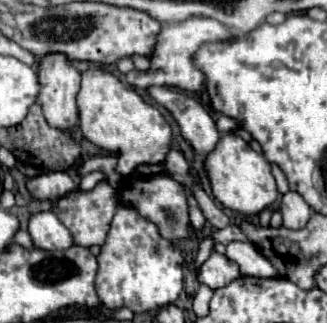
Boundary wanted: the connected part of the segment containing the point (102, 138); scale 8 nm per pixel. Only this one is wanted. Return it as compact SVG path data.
M100 68L82 74L82 90L78 94L80 130L84 138L102 150L120 156L118 172L128 176L140 164L160 164L172 148L172 130L164 116L146 104L136 90L126 88L116 76Z

